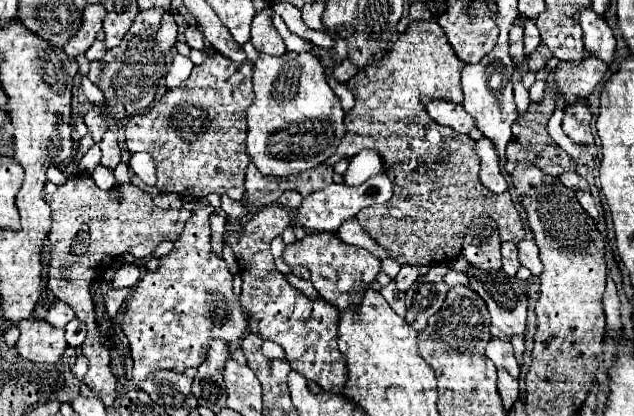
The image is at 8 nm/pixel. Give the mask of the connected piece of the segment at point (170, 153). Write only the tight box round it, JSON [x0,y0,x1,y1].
[126,54,254,200]

